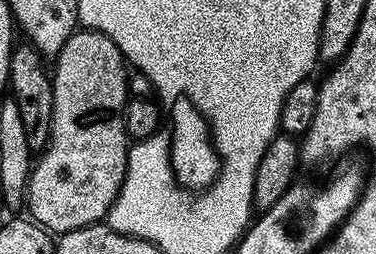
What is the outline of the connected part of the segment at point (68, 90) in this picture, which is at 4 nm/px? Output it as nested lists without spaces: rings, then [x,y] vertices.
[[[91,28],[77,29],[76,33],[70,36],[70,40],[66,40],[62,52],[56,55],[54,65],[56,65],[56,70],[54,66],[54,73],[51,75],[52,87],[54,88],[54,120],[52,121],[52,131],[50,132],[48,145],[44,147],[42,153],[35,159],[32,174],[28,177],[26,210],[32,221],[37,222],[39,226],[43,226],[45,230],[51,232],[53,235],[59,236],[67,232],[67,230],[77,230],[83,226],[99,223],[107,215],[113,200],[118,196],[120,186],[124,182],[124,173],[128,167],[130,139],[128,133],[124,131],[124,103],[128,101],[130,95],[128,93],[129,71],[127,69],[124,70],[124,66],[126,67],[124,55],[116,47],[114,40],[110,40],[104,34],[99,34],[97,30]]]

